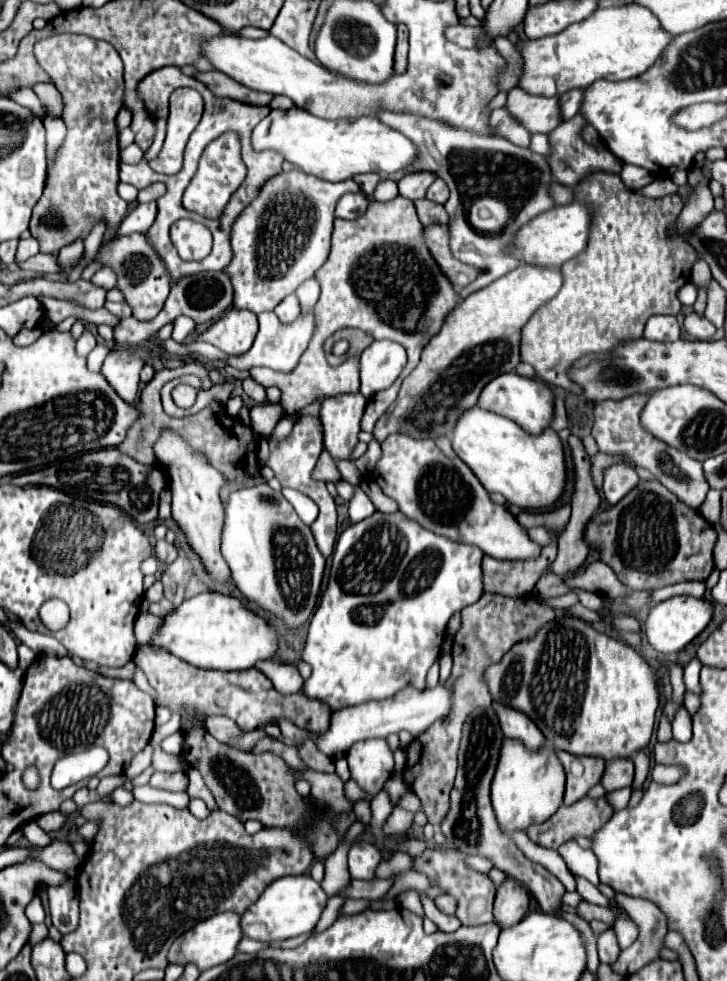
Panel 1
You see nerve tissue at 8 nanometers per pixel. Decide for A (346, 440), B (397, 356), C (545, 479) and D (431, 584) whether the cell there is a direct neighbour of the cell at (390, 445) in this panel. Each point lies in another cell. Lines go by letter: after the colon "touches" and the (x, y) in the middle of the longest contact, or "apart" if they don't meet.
A: apart
B: apart
C: touches (473, 474)
D: touches (438, 534)

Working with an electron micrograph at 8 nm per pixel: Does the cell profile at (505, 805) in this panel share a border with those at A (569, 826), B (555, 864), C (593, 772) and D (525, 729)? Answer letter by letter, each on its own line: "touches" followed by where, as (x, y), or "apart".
A: touches (544, 820)
B: touches (518, 829)
C: touches (564, 775)
D: touches (525, 743)

